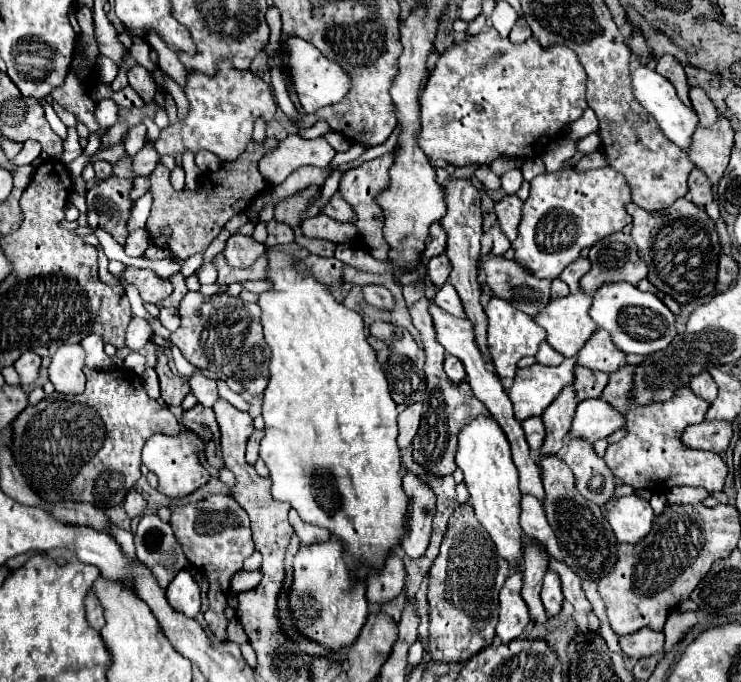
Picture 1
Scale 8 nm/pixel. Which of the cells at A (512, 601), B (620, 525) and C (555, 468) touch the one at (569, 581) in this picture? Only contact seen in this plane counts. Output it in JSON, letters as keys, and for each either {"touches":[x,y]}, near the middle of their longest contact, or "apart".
{"A":"apart","B":"apart","C":{"touches":[572,570]}}

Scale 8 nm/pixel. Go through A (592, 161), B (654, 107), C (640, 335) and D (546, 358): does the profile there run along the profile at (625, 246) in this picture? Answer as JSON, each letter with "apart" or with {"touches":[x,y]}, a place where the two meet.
{"A":"apart","B":"apart","C":{"touches":[614,281]},"D":"apart"}

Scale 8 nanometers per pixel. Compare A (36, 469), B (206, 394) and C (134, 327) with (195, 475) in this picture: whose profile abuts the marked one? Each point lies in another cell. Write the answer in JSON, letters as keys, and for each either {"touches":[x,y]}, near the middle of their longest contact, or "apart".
{"A":{"touches":[155,434]},"B":"apart","C":"apart"}

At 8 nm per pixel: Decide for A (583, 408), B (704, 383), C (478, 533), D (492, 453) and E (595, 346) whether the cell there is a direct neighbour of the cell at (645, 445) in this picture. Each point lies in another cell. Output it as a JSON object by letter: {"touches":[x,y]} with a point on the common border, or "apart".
{"A":{"touches":[617,409]},"B":{"touches":[698,395]},"C":"apart","D":"apart","E":{"touches":[617,368]}}

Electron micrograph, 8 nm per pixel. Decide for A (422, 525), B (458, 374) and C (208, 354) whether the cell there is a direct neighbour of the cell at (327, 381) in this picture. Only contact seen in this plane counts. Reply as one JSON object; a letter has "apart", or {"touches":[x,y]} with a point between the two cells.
{"A":{"touches":[408,506]},"B":"apart","C":{"touches":[266,344]}}

